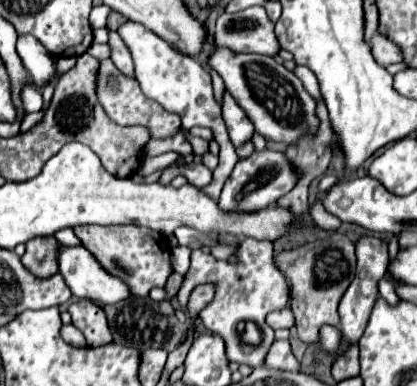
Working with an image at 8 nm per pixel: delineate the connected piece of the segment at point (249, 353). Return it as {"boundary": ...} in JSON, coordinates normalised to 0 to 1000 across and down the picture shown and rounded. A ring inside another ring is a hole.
{"boundary":[[[585,619],[566,650],[566,666],[571,666],[566,681],[547,681],[547,676],[523,676],[489,650],[460,650],[456,692],[441,712],[441,728],[436,728],[436,744],[432,744],[422,775],[427,775],[432,795],[446,801],[460,749],[484,733],[508,733],[513,754],[518,754],[513,775],[475,811],[475,826],[484,832],[484,842],[499,858],[508,858],[537,878],[542,925],[552,935],[590,940],[600,951],[624,951],[624,946],[633,946],[633,920],[638,920],[647,889],[657,883],[657,858],[638,842],[633,821],[647,806],[662,806],[662,801],[676,801],[691,790],[691,733],[686,733],[681,712],[671,712],[671,702],[662,702],[662,692],[652,692],[657,640],[647,630],[614,630],[614,619]],[[585,832],[609,832],[619,842],[619,852],[628,863],[628,883],[619,894],[595,894],[580,883],[580,873],[571,863],[571,842]]]}

